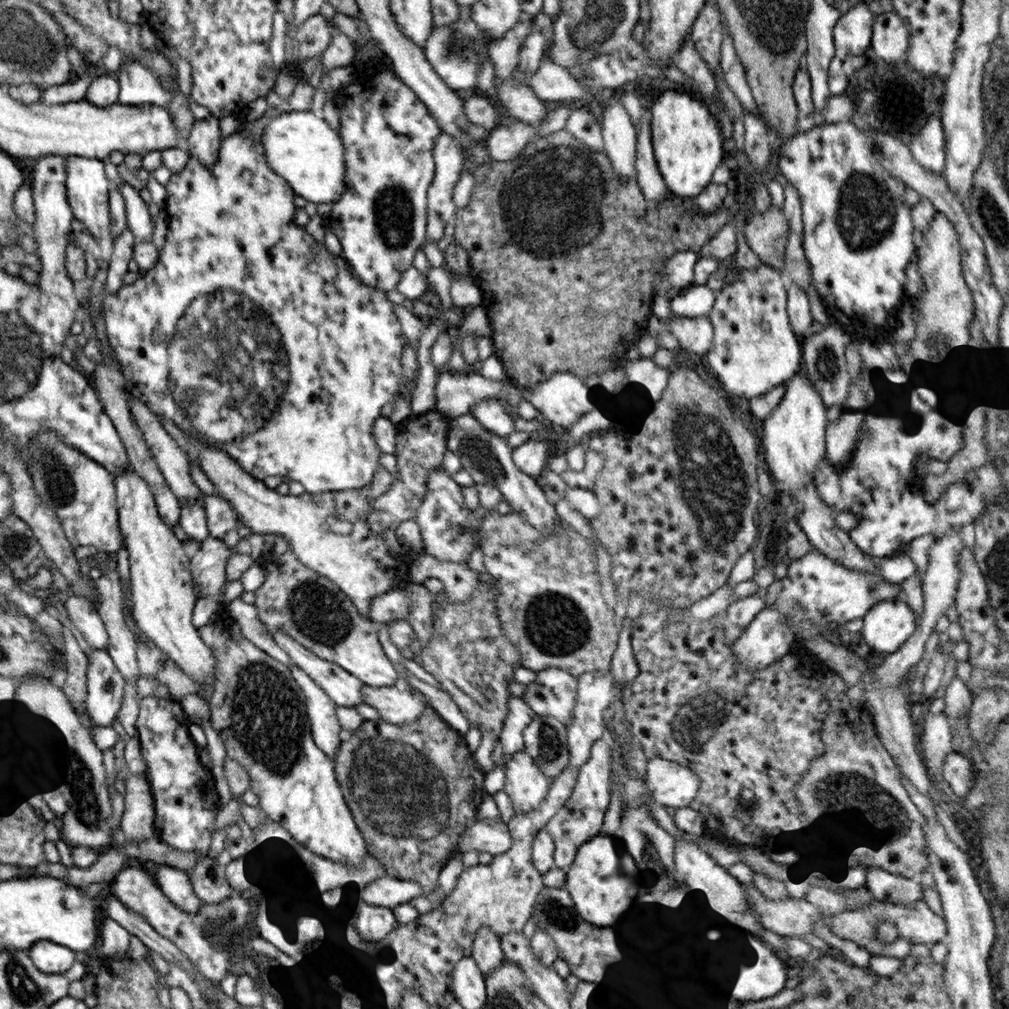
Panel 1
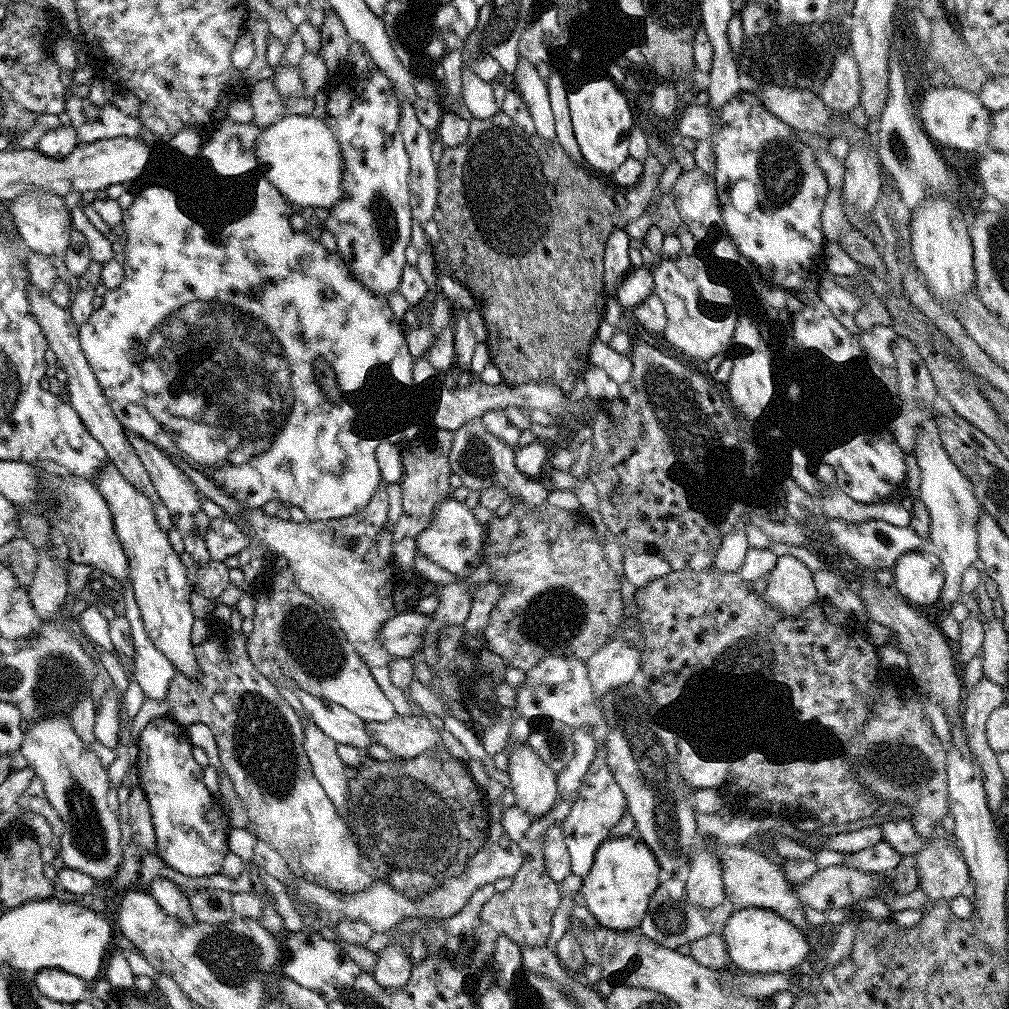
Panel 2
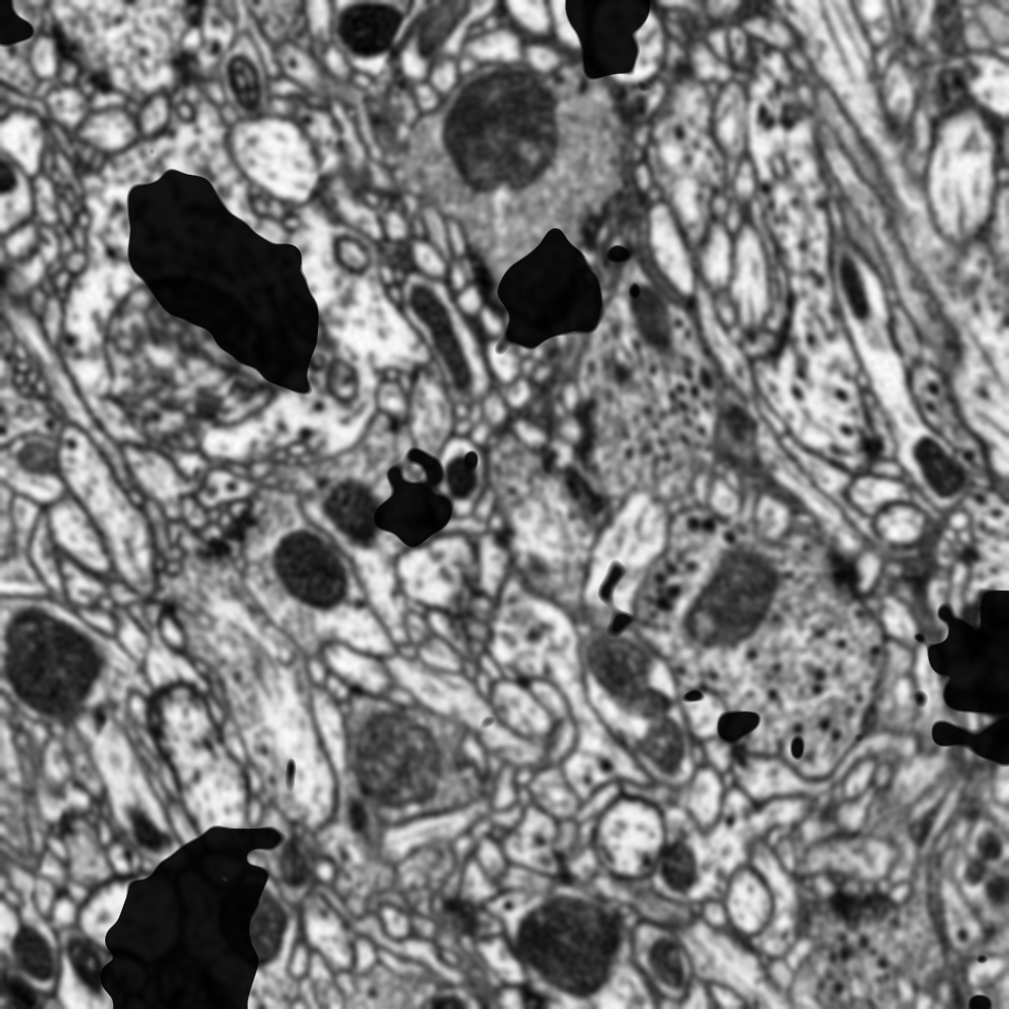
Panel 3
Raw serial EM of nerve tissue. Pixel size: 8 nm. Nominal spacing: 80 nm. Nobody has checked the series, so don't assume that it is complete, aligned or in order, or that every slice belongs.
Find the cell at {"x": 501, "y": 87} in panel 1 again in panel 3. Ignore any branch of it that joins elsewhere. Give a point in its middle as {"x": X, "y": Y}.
{"x": 501, "y": 45}

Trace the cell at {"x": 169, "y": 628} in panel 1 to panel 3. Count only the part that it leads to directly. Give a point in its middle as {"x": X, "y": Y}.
{"x": 124, "y": 528}

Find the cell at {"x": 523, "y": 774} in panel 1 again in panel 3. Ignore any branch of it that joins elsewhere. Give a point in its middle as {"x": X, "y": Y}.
{"x": 518, "y": 708}

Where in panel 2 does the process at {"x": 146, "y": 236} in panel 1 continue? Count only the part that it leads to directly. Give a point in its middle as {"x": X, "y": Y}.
{"x": 103, "y": 251}

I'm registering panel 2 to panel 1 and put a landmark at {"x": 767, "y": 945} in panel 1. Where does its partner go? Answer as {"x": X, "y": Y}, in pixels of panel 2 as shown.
{"x": 793, "y": 919}

